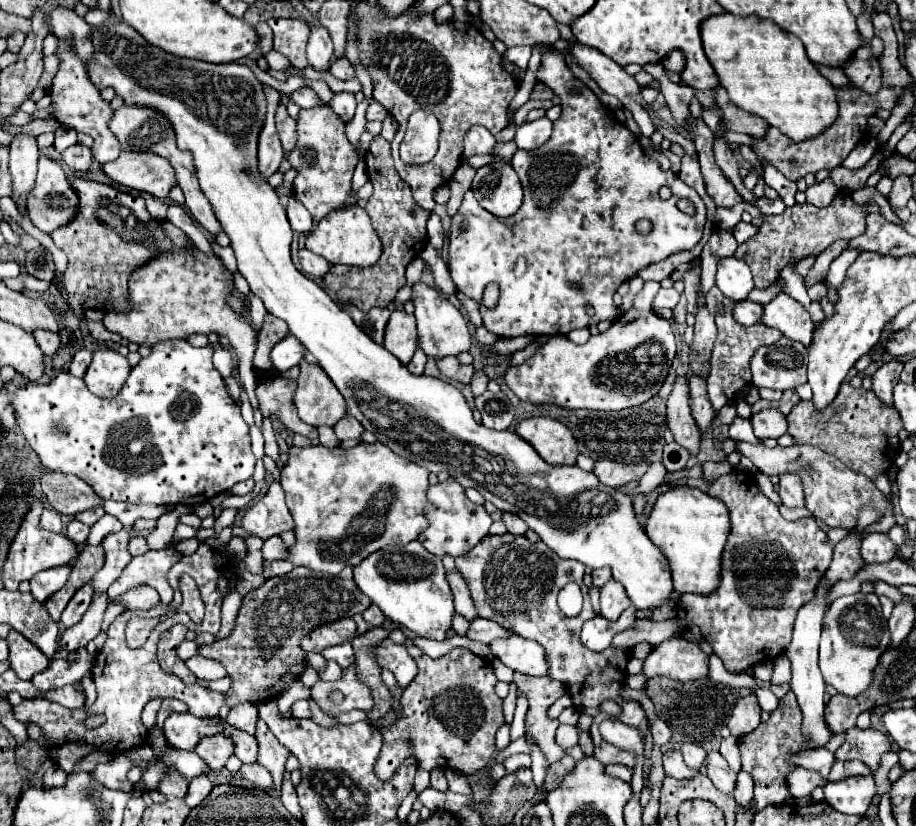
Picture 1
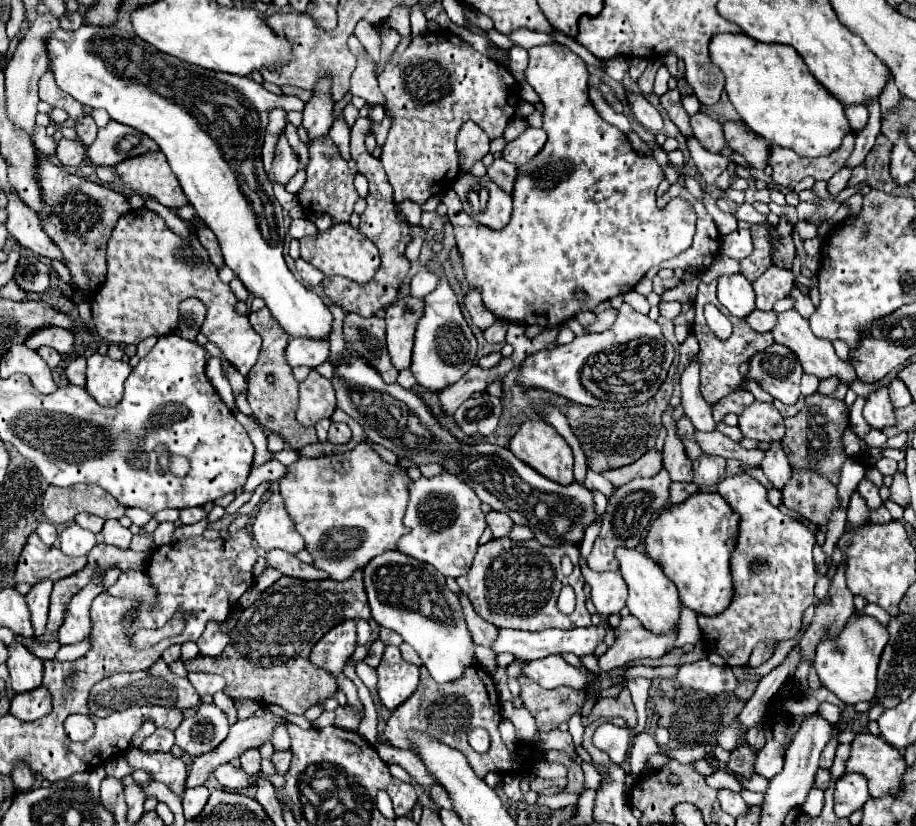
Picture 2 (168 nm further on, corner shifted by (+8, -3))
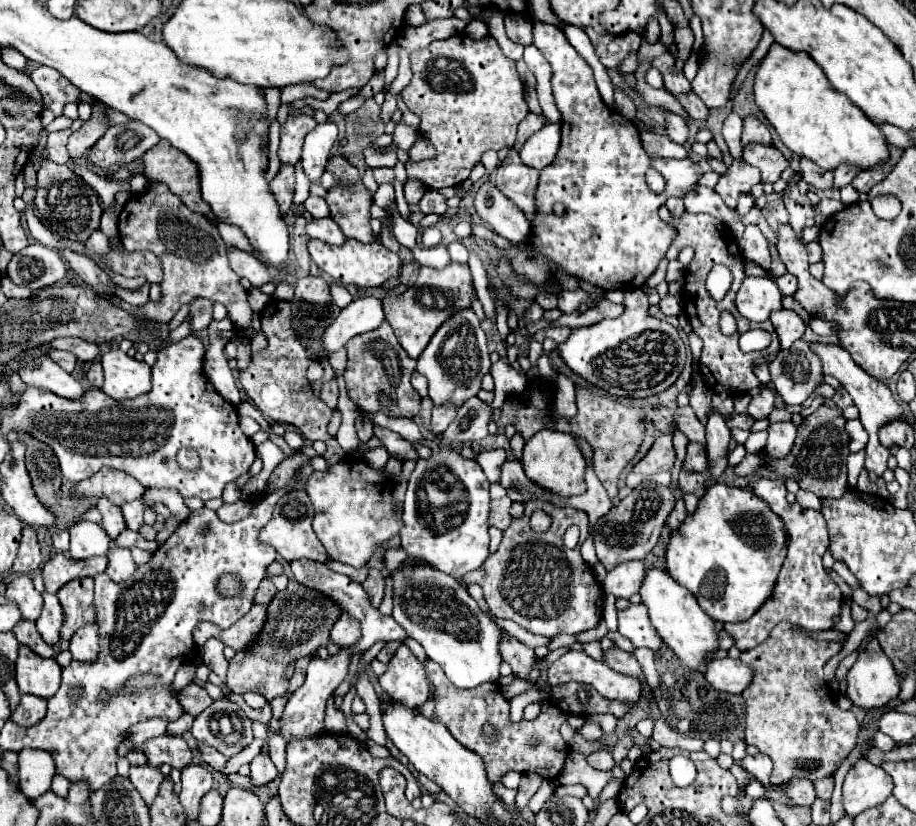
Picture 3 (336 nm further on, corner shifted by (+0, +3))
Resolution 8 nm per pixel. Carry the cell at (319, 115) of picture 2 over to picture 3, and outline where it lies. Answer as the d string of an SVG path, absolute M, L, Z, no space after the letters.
M334 122L316 124L316 128L306 134L302 148L302 166L310 182L318 180L320 174L324 172L326 160L336 140L338 140L338 128Z

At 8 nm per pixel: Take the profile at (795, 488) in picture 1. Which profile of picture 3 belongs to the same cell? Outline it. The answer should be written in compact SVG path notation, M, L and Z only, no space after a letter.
M778 422L768 426L768 442L766 442L766 454L772 460L784 460L790 456L794 438L796 438L796 426L792 422Z

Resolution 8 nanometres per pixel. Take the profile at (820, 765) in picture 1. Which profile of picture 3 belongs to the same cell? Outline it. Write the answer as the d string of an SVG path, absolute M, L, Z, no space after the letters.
M756 754L756 756L746 756L742 760L744 770L756 776L764 786L770 786L770 774L772 774L772 760L766 754Z

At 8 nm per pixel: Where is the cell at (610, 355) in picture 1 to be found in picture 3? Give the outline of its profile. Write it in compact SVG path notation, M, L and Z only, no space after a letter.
M640 288L624 295L625 308L620 318L572 330L570 338L558 346L558 354L574 374L610 396L648 398L676 382L686 364L686 346L672 324L650 316L648 298Z

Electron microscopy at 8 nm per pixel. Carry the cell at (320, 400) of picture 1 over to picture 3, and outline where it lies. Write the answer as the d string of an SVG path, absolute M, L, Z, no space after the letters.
M334 380L324 382L322 388L320 388L318 398L320 398L326 406L330 406L332 410L336 410L336 400L338 400L338 386L336 386L336 382L334 382Z

